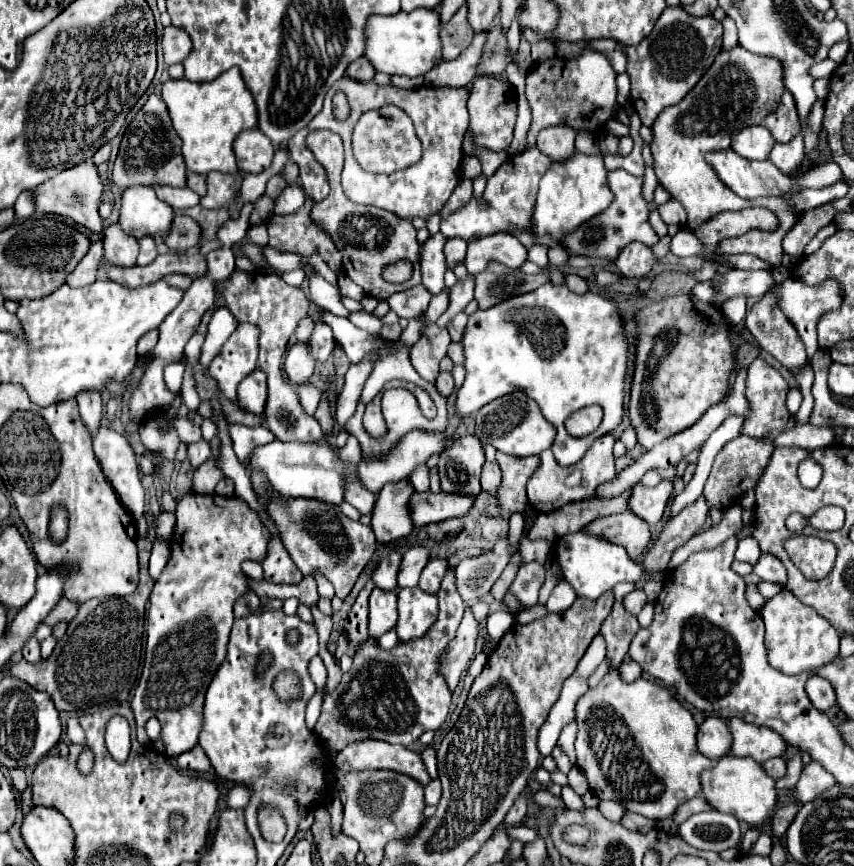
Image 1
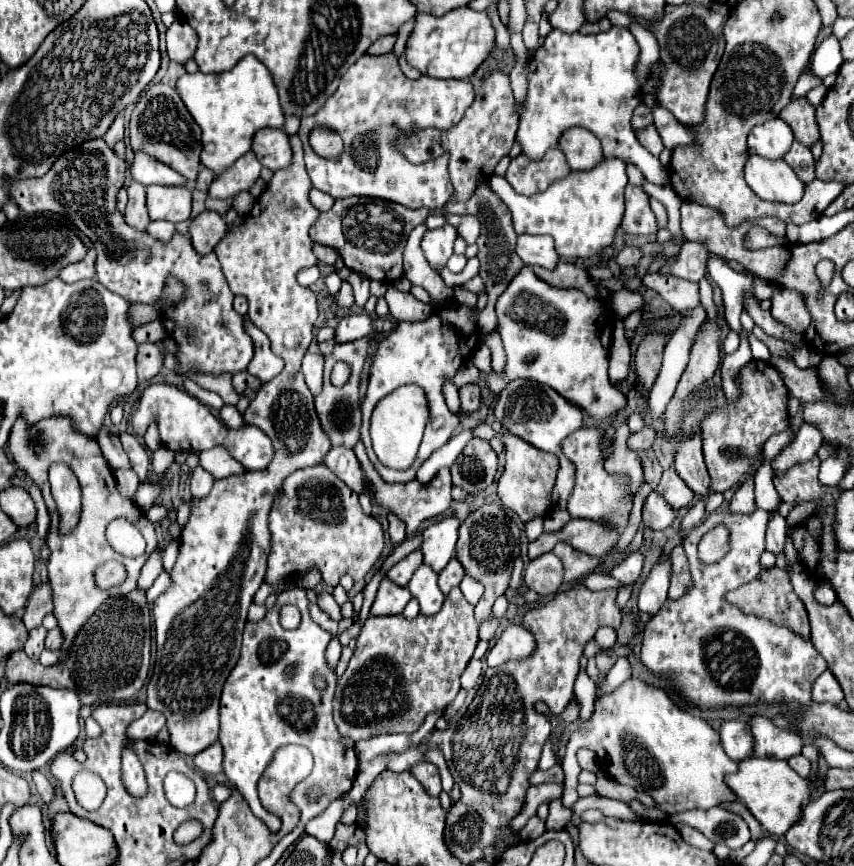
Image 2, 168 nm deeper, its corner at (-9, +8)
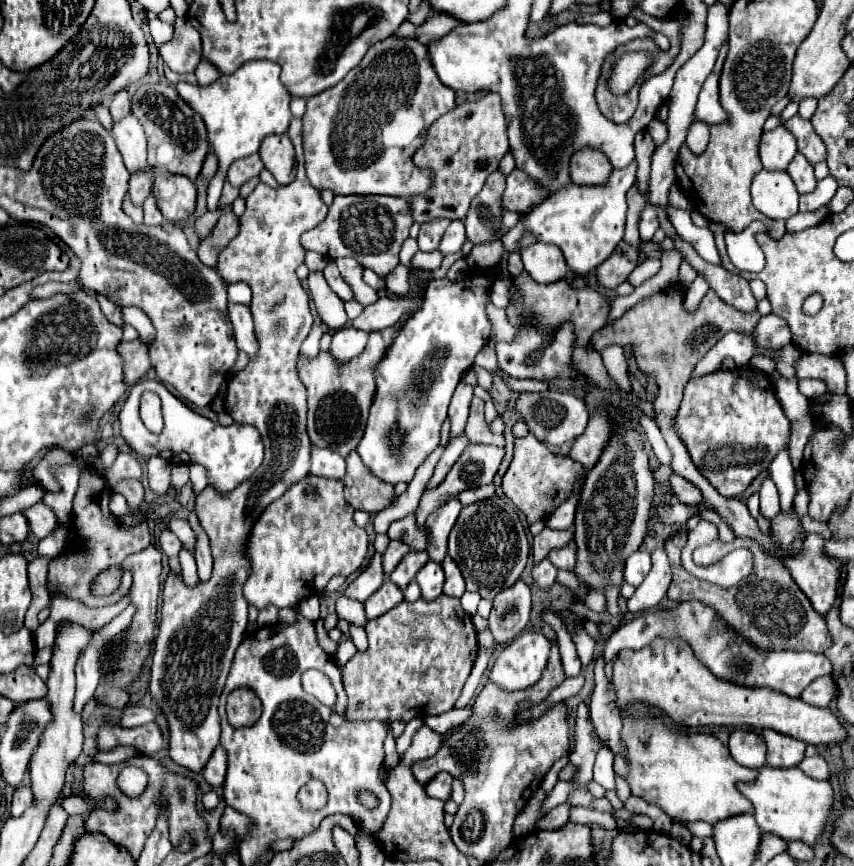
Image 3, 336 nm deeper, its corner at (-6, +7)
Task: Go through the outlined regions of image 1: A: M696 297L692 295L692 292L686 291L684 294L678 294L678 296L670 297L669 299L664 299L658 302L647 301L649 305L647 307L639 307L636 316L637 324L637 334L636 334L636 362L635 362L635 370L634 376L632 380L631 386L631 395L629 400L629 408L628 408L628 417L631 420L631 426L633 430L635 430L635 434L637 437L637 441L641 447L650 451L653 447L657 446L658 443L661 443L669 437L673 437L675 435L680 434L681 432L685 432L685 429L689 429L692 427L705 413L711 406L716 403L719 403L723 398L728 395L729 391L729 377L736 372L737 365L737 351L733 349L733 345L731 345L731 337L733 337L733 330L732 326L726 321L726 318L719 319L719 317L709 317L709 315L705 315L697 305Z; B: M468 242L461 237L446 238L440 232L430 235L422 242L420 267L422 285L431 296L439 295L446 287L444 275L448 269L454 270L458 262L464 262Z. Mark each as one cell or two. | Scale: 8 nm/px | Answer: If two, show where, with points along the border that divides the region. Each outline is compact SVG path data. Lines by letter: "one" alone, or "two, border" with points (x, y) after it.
A: one
B: two, border (446, 238), (443, 243), (443, 253), (448, 268)

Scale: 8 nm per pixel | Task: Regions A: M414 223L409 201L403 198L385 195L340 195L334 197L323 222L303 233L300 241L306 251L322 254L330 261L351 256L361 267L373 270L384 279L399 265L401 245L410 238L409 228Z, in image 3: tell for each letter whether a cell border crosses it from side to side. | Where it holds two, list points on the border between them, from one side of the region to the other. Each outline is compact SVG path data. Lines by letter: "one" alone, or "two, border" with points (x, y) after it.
A: one

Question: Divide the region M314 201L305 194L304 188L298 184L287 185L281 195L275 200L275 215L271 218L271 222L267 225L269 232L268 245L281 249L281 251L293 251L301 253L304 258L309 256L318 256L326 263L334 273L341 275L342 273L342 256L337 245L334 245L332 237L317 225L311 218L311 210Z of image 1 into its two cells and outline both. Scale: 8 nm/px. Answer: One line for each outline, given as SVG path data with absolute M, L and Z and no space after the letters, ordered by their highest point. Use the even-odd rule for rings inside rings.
M298 184L287 185L281 195L275 200L275 215L291 215L300 209L305 201L305 191Z
M305 194L304 197L305 201L302 207L297 209L295 213L291 213L291 215L274 215L271 218L271 222L267 225L269 232L268 245L281 249L281 251L301 253L305 259L309 258L309 256L318 256L334 273L341 275L341 252L339 252L337 245L334 245L329 233L326 233L325 229L322 229L322 227L317 225L317 223L313 221L313 218L311 218L311 210L314 205L313 199L310 199L308 194Z

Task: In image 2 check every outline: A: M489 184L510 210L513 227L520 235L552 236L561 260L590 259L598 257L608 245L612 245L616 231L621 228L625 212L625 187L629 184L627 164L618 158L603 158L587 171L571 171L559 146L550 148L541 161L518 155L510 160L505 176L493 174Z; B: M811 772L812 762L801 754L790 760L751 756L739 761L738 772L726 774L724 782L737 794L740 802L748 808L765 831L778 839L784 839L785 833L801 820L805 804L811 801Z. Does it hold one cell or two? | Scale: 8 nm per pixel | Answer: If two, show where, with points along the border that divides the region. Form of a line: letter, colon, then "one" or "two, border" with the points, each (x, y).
A: two, border (571, 172), (554, 180), (541, 192), (528, 195), (517, 192), (504, 179), (505, 176)
B: two, border (787, 760), (801, 776), (808, 778)

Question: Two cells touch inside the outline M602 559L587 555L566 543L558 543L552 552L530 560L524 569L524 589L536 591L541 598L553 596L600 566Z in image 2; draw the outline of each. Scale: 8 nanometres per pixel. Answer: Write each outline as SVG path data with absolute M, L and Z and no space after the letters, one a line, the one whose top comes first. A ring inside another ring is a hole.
M558 543L552 548L552 553L558 556L564 566L563 584L572 585L580 577L585 577L600 566L602 559L587 555L566 543Z
M552 552L530 560L524 569L524 589L536 591L541 598L553 596L563 589L564 566L560 558Z

